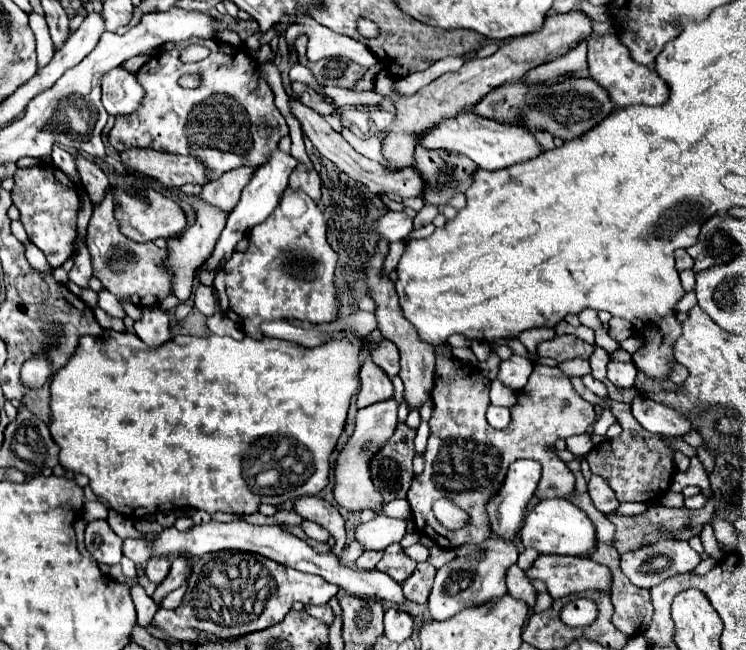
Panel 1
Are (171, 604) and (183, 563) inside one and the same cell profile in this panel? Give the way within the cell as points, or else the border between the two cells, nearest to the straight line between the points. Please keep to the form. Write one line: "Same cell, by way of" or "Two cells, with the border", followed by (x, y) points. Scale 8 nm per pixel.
Two cells, with the border (159, 605), (161, 604), (161, 601), (168, 594), (170, 594), (170, 592), (173, 592), (174, 590), (180, 588), (180, 586), (186, 584)

